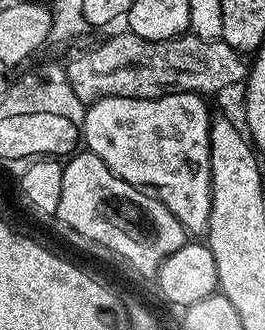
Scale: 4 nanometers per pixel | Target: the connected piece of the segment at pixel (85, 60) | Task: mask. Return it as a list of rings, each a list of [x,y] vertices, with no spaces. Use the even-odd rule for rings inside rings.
[[[128,29],[123,35],[114,35],[103,41],[99,47],[86,51],[75,57],[71,63],[65,64],[66,79],[72,85],[72,93],[84,105],[97,104],[104,97],[128,97],[129,99],[158,99],[161,95],[175,95],[185,91],[201,93],[210,97],[213,91],[222,91],[225,87],[245,84],[247,80],[248,63],[243,52],[232,49],[221,39],[201,39],[193,33],[178,35],[174,39],[164,41],[148,41],[144,37],[136,37]]]

